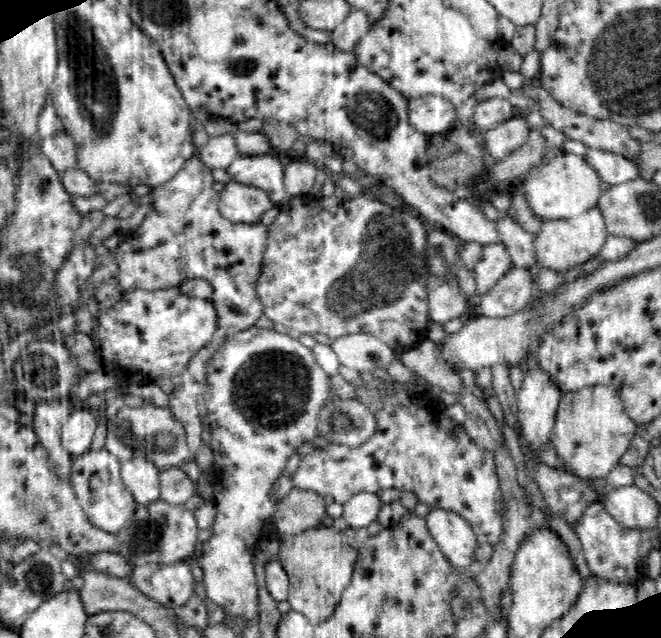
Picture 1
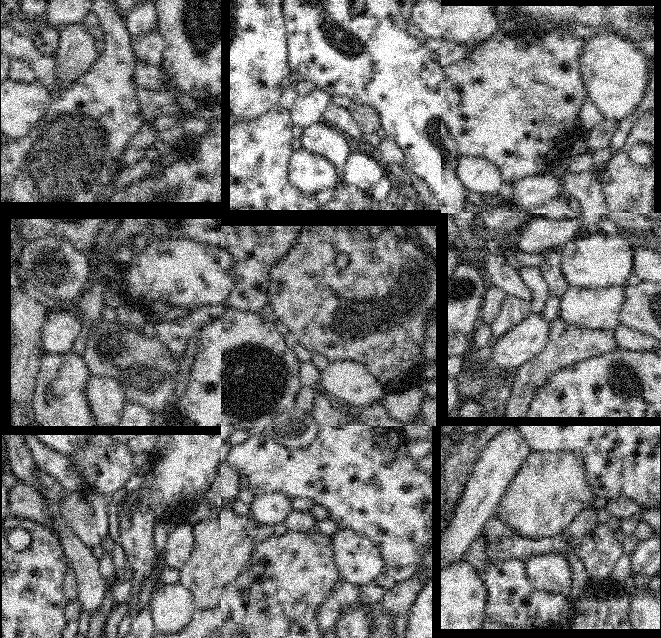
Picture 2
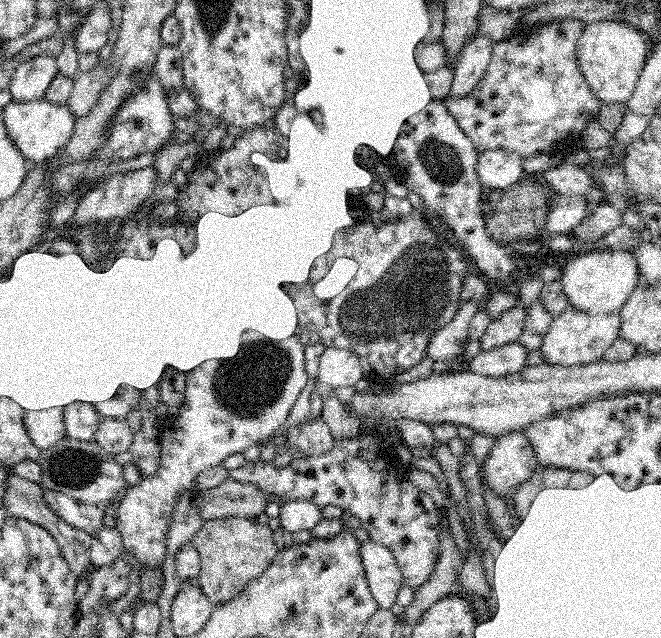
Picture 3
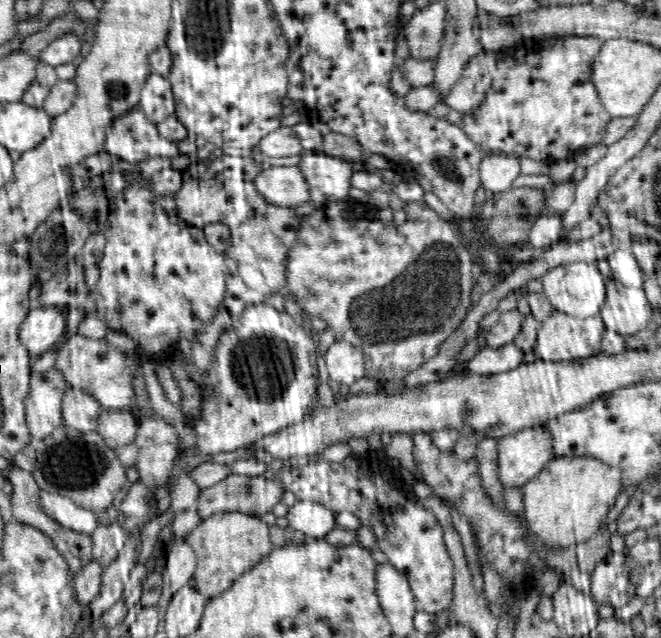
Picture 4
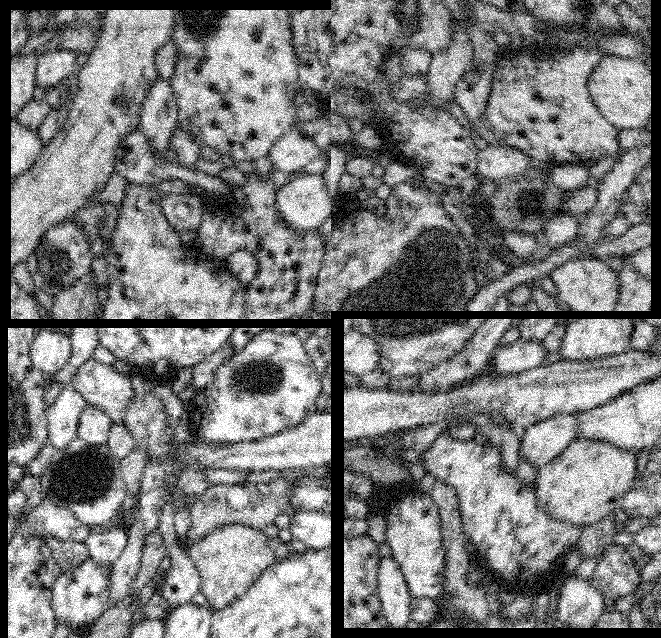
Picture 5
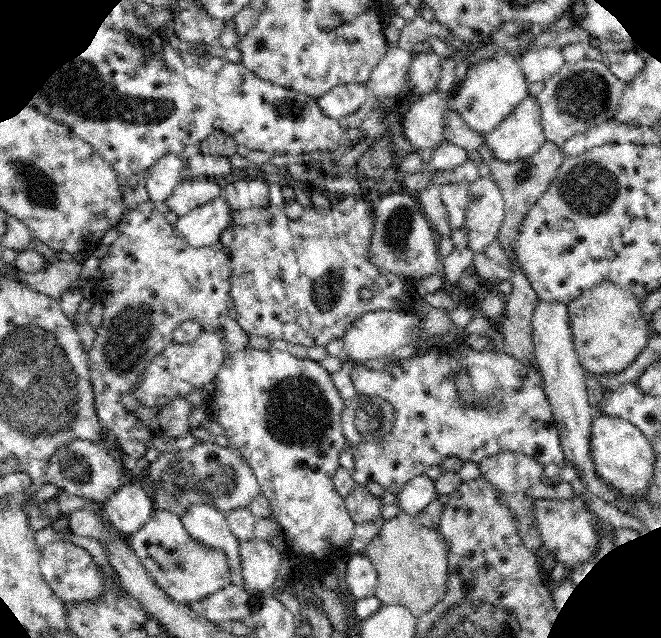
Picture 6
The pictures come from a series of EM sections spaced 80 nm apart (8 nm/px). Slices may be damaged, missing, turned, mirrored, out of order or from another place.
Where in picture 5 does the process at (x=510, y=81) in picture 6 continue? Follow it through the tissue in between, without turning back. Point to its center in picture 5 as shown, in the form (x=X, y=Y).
(x=590, y=288)

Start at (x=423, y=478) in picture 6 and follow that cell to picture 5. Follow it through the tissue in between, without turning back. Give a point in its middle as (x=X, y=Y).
(x=316, y=530)

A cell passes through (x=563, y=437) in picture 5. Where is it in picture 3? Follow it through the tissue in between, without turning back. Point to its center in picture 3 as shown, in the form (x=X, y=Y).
(x=514, y=459)

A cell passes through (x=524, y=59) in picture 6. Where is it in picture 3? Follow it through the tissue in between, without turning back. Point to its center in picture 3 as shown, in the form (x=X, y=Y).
(x=652, y=262)

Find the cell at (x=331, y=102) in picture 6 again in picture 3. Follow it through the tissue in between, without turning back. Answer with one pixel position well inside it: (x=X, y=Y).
(x=502, y=169)

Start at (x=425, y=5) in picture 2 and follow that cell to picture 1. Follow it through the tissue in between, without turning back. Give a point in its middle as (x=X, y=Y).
(x=326, y=13)

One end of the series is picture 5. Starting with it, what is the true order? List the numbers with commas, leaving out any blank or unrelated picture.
5, 4, 3, 1, 2, 6

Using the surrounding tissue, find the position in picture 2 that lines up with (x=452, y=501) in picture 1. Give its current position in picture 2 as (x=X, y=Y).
(x=374, y=533)

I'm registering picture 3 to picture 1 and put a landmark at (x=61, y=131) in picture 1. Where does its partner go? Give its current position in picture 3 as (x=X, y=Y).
(x=174, y=35)

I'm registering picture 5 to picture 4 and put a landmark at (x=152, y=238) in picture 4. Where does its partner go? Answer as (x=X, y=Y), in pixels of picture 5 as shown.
(x=163, y=268)

